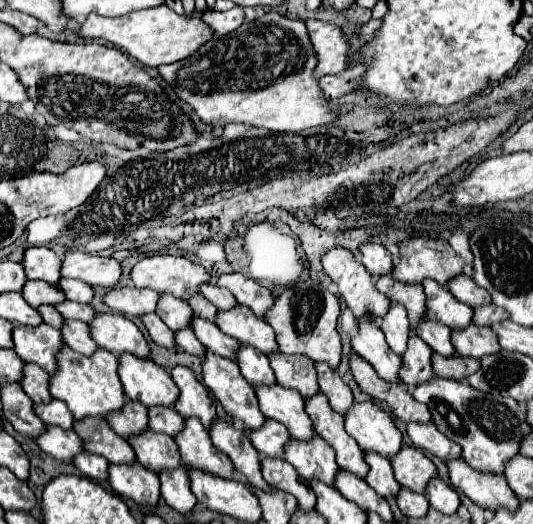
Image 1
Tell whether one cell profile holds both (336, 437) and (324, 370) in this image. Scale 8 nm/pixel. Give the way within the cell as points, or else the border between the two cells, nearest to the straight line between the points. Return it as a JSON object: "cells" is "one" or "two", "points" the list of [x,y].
{"cells":"two","points":[[319,391],[322,391],[328,397],[330,406],[336,412],[339,412],[340,414],[344,415]]}

